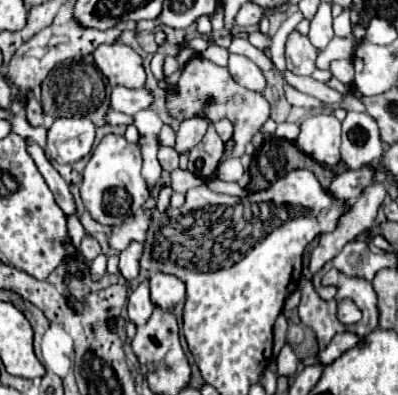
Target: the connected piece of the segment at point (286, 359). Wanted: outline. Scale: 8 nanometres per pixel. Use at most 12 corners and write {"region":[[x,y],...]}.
{"region":[[284,345],[276,357],[276,375],[292,377],[298,369],[298,357]]}

